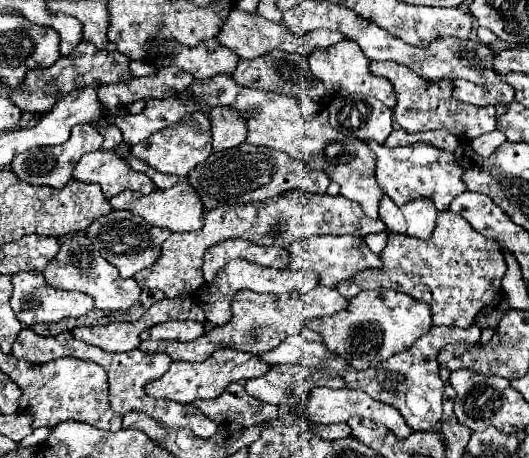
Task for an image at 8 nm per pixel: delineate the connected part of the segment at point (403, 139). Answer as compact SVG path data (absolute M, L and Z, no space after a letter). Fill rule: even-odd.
M393 130L389 134L389 138L385 140L385 146L389 148L395 148L395 146L407 146L407 144L413 144L413 142L421 142L423 140L423 134L409 134L405 130Z

